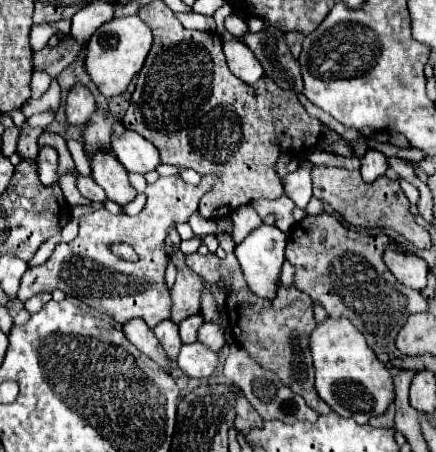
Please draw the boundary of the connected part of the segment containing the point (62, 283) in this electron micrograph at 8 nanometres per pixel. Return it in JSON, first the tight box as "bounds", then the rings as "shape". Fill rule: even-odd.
{"bounds":[19,175,219,329],"shape":[[[205,175],[201,177],[199,185],[187,185],[185,181],[181,181],[179,177],[159,177],[155,183],[147,185],[145,195],[147,195],[147,203],[143,207],[143,211],[135,217],[125,217],[125,215],[111,215],[105,207],[95,209],[93,213],[85,215],[81,219],[79,225],[79,235],[71,241],[71,243],[59,243],[51,255],[51,259],[47,259],[43,265],[39,267],[29,267],[21,279],[21,287],[19,287],[19,299],[27,301],[29,297],[33,297],[35,293],[51,293],[57,287],[65,293],[65,295],[73,295],[73,297],[85,297],[85,303],[105,315],[109,315],[115,323],[123,325],[131,319],[143,319],[151,329],[169,319],[171,315],[171,301],[169,301],[169,291],[165,287],[165,269],[167,269],[167,261],[169,255],[165,251],[165,237],[169,233],[169,229],[177,223],[177,221],[189,221],[189,215],[193,215],[197,211],[197,203],[199,199],[219,181],[219,175]],[[109,243],[129,243],[133,245],[133,249],[139,255],[137,263],[127,263],[119,257],[115,257],[109,251]]]}

